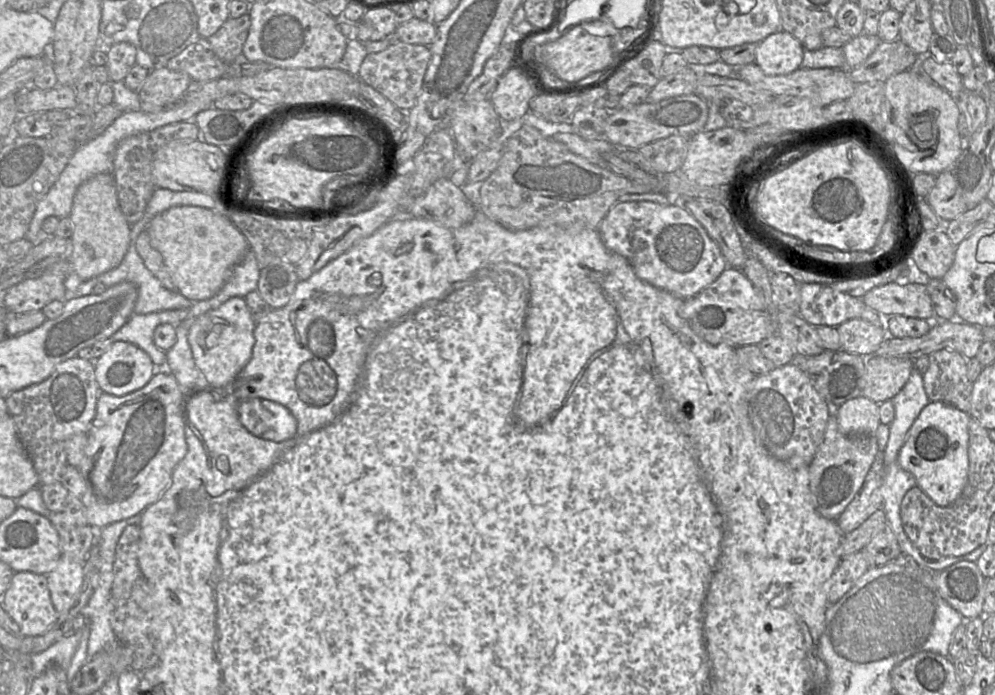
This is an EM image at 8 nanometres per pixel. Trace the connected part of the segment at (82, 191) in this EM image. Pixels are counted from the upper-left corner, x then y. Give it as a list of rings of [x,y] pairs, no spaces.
[[[97,174],[78,187],[69,218],[73,223],[73,234],[68,261],[78,278],[87,280],[120,265],[129,247],[131,226],[119,207],[112,174]]]

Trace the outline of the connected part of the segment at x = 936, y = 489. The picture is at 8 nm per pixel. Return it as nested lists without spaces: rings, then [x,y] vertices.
[[[930,401],[912,424],[898,453],[899,465],[915,477],[917,486],[938,506],[955,502],[967,483],[969,420],[967,412]]]

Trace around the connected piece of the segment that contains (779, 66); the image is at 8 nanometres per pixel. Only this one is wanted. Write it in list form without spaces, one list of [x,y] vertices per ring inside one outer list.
[[[779,30],[758,43],[754,63],[766,75],[787,75],[802,67],[804,49],[792,34]]]

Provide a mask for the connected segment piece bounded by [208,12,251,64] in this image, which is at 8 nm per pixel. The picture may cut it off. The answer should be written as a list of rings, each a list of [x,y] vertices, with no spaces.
[[[250,13],[228,18],[208,41],[214,53],[225,63],[233,63],[243,52],[251,25]]]

